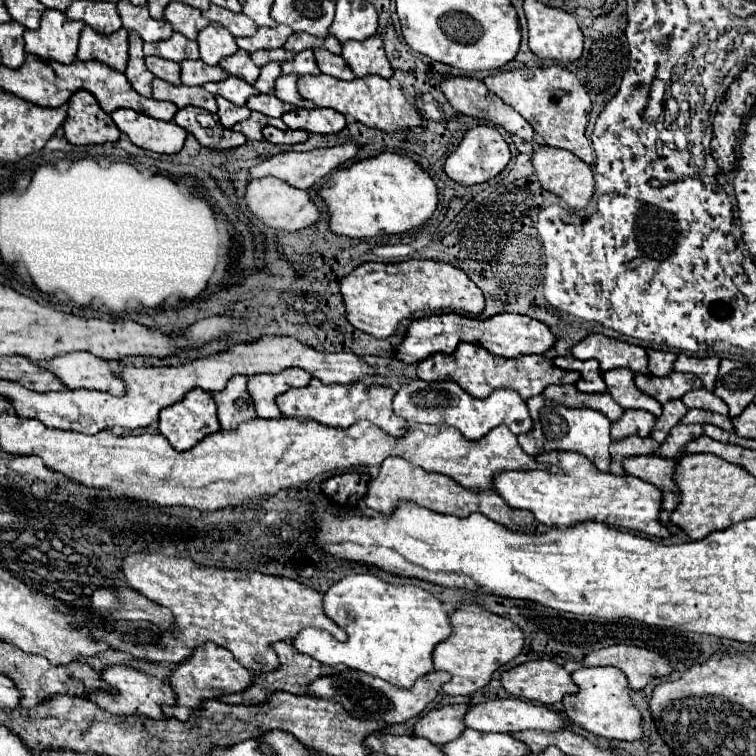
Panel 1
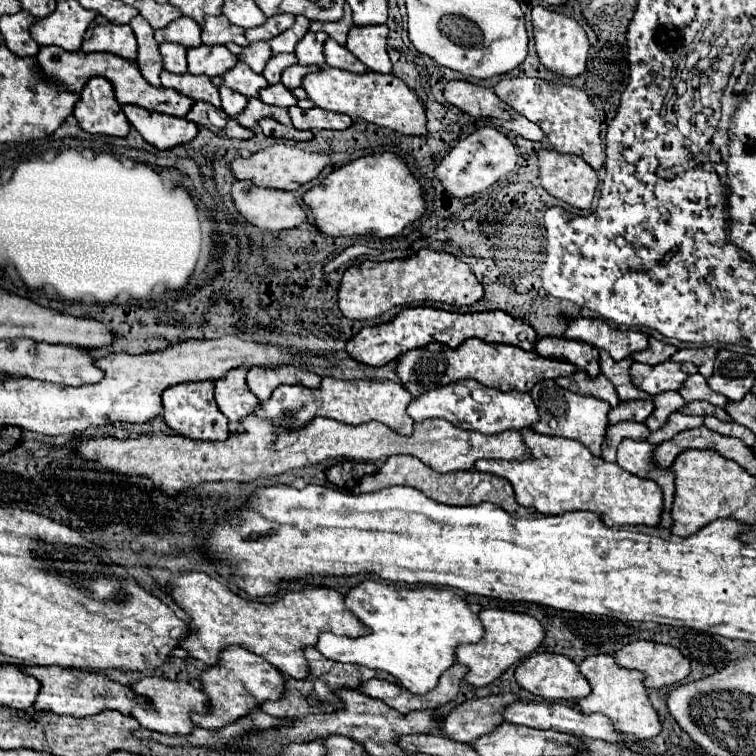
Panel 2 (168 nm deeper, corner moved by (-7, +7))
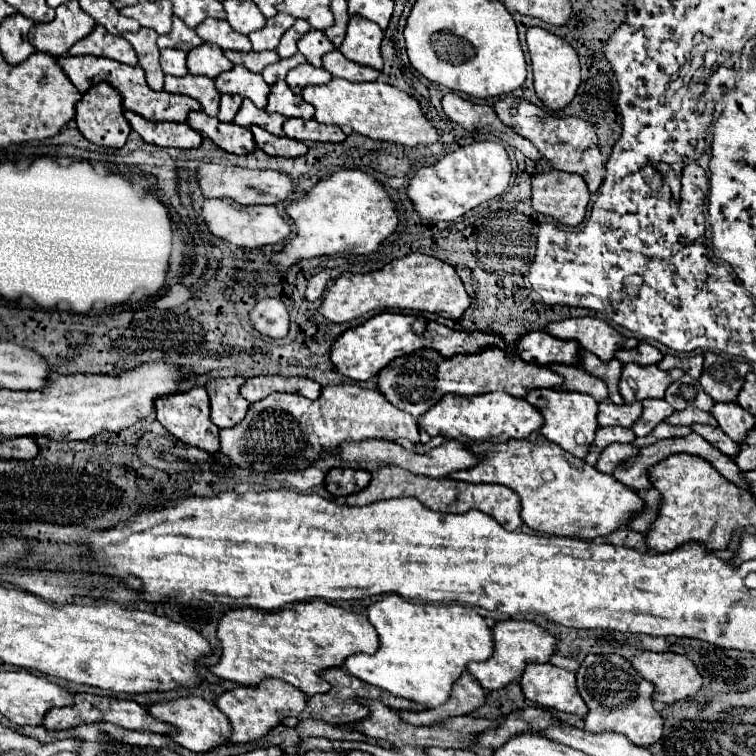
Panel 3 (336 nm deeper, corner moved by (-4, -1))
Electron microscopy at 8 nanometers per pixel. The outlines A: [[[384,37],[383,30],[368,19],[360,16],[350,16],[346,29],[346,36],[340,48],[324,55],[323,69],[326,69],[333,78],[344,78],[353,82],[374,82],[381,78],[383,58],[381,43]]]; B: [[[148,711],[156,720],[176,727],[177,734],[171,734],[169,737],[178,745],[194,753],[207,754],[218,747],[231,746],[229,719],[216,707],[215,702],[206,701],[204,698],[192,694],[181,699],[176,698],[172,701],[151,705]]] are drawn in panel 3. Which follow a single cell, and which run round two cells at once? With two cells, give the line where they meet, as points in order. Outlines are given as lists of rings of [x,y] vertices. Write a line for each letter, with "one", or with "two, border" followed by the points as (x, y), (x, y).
A: two, border (338, 49), (356, 63), (365, 64), (380, 70)
B: one

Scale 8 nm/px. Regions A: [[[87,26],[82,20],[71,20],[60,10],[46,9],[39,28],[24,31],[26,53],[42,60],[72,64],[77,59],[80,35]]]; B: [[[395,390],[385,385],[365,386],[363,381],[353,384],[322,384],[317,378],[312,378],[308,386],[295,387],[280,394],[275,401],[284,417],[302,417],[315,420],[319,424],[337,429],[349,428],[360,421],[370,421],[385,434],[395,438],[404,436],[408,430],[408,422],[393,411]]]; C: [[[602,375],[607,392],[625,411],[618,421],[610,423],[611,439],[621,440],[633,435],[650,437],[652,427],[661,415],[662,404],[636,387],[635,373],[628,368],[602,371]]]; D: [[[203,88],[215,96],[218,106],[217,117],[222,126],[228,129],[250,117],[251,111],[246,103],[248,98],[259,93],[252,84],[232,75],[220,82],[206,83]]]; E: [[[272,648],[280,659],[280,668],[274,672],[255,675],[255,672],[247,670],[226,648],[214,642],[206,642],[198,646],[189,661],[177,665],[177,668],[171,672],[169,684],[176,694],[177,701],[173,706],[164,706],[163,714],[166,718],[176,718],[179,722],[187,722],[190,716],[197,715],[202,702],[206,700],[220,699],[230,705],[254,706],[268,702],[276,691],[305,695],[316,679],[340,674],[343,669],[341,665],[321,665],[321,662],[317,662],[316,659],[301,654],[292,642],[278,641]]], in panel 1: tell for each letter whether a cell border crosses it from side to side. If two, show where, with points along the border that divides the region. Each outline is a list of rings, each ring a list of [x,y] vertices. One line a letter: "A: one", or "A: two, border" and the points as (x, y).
A: one
B: one
C: two, border (625, 411), (628, 408), (645, 409), (656, 417)
D: two, border (215, 97), (220, 95), (235, 105), (245, 106)
E: two, border (255, 675), (253, 682), (245, 689), (240, 692), (224, 694), (219, 698)

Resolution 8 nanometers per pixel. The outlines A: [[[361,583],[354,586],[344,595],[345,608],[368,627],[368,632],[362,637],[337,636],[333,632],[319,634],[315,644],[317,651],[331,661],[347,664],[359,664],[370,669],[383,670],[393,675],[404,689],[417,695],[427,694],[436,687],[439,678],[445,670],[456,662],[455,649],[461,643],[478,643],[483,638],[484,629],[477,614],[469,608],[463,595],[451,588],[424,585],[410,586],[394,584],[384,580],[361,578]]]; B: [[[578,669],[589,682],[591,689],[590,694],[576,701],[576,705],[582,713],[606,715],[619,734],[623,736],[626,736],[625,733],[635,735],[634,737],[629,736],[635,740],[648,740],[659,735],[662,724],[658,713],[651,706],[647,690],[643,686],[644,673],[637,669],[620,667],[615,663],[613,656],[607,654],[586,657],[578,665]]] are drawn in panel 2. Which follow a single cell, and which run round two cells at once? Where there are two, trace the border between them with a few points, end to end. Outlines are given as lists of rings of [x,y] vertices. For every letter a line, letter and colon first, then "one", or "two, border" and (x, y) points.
A: one
B: one

